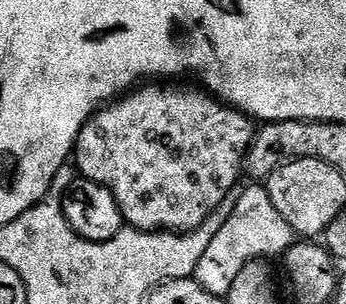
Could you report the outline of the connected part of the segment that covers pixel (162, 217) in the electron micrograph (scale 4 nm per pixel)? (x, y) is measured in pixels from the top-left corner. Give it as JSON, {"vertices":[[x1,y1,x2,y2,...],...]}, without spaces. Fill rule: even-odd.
{"vertices":[[143,84,141,87,135,88,129,95,123,95,117,101,99,109,94,116,88,119,88,123,80,131,72,154,73,164,76,166,77,172,85,180,96,183,108,191,112,191,112,195,122,212,123,222,131,229,142,229,146,233,157,233,159,231,191,233,196,227,200,227,200,223,204,223,204,219,208,219,208,215,212,215,212,211,216,211,216,207,220,207,220,203,224,203,227,195,235,192,236,186,234,184,241,177,244,177,246,156,250,150,250,145,254,141,256,132,255,122,247,117,245,113,233,109,230,105,223,105,217,97,203,91,201,88,173,89,170,85,173,84]]}

